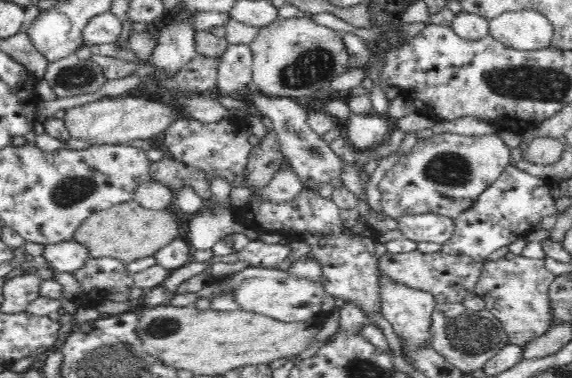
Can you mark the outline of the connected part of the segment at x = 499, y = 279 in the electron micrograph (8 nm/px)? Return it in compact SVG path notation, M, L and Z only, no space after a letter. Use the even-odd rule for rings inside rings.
M522 255L515 256L512 260L504 257L496 260L486 260L476 285L475 294L484 297L490 302L490 312L501 320L505 331L508 333L510 343L525 347L530 341L543 335L553 325L554 317L548 289L554 277L553 273L545 268L544 259L532 259Z

